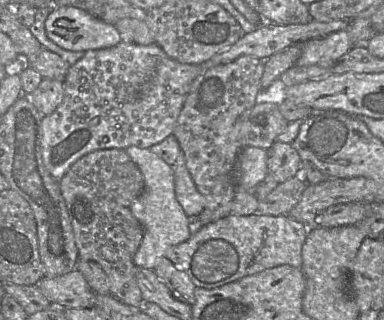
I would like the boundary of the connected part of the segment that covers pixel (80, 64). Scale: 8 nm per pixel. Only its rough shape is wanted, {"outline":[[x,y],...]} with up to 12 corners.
{"outline":[[264,23],[200,64],[121,41],[70,66],[41,153],[60,181],[82,156],[150,148],[192,81],[240,56],[347,30]]}

